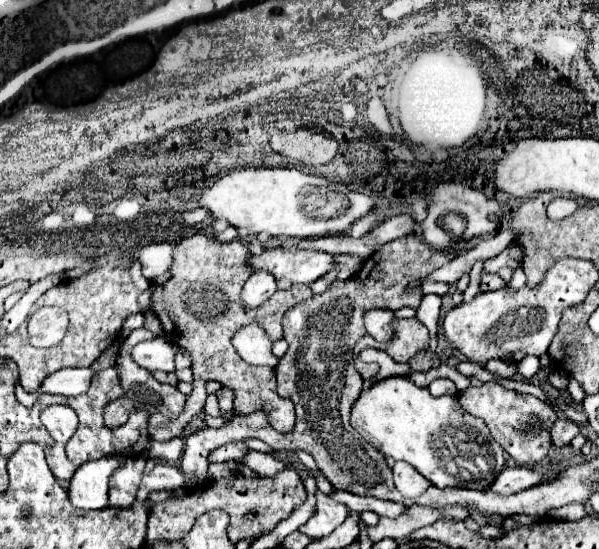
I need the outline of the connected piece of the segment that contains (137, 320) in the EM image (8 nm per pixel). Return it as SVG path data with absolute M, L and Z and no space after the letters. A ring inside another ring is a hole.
M133 314L133 316L129 316L129 318L125 320L123 328L121 328L121 336L127 338L135 328L141 328L143 324L145 324L145 316L143 316L143 314Z

